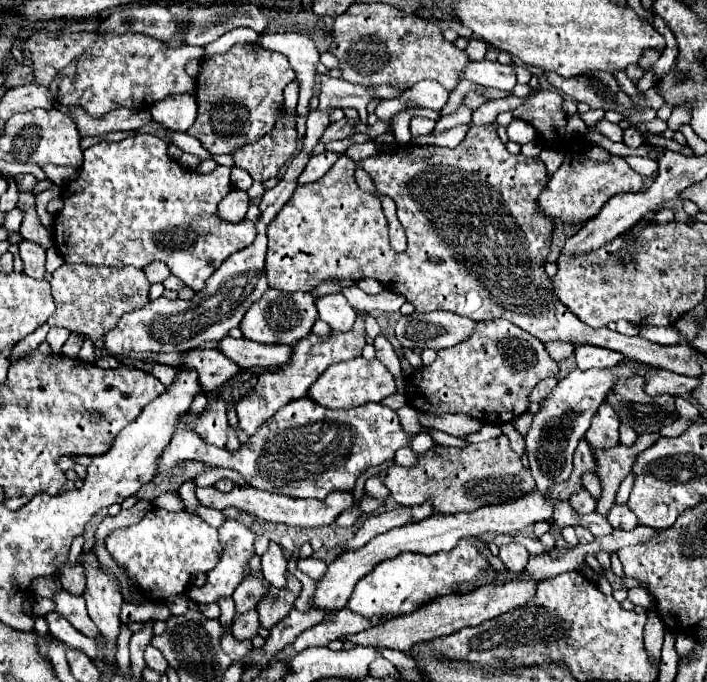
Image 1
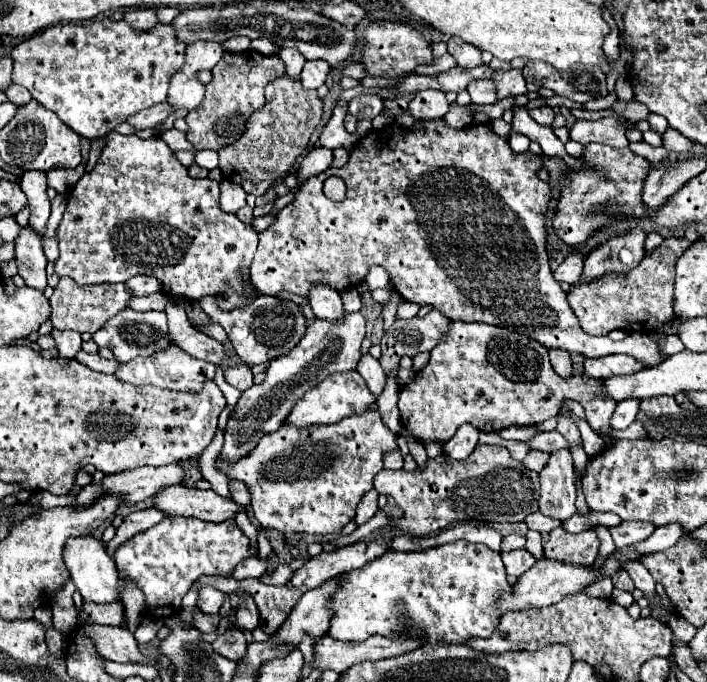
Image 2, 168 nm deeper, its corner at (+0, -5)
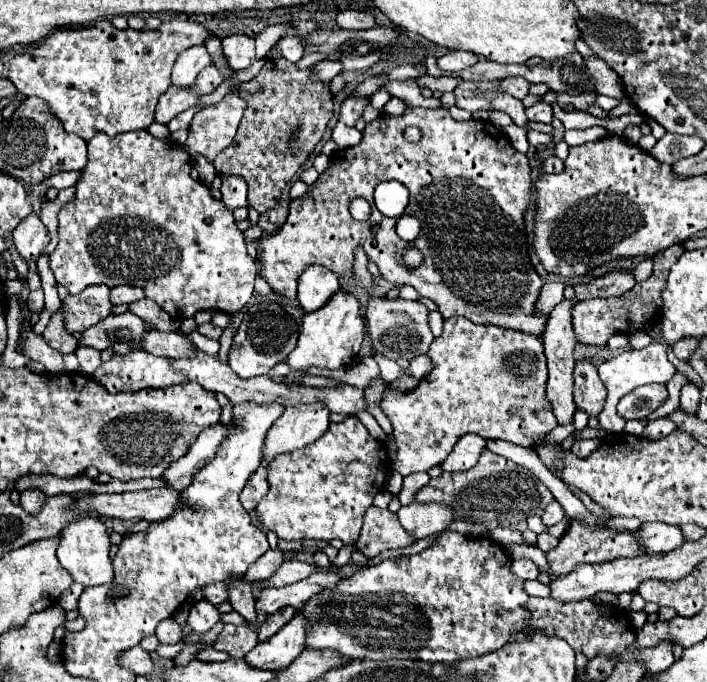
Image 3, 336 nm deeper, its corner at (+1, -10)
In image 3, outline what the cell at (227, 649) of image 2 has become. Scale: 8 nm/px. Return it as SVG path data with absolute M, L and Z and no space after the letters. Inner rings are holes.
M206 647L206 649L202 649L202 651L196 655L196 659L198 659L198 661L226 661L228 655L222 653L222 651L216 651L214 647Z

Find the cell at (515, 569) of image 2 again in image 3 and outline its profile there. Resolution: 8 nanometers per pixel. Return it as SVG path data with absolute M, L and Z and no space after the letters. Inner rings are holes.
M516 559L512 563L512 573L518 575L520 579L538 579L540 567L530 559Z

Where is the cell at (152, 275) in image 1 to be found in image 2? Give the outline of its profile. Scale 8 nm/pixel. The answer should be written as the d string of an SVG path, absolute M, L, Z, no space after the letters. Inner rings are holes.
M139 274L139 276L133 276L125 282L125 286L129 286L129 290L133 290L135 296L147 296L147 294L153 294L153 292L161 292L163 286L157 278L153 276L145 276L145 274Z

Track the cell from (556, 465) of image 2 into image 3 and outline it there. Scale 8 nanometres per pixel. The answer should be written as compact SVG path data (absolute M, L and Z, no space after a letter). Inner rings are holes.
M558 501L550 503L550 505L546 507L544 515L542 515L542 523L544 523L546 527L552 527L552 525L556 525L556 523L562 521L562 519L564 519L564 513L562 513L562 507L560 507Z

